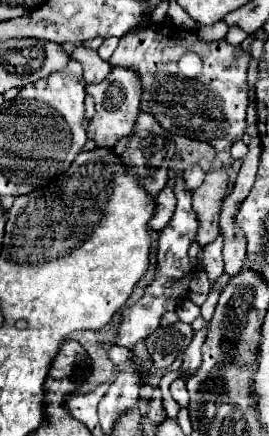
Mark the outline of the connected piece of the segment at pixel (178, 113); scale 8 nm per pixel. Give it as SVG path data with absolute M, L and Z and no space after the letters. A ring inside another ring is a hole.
M151 24L125 34L109 58L109 64L131 68L139 74L143 84L139 110L153 114L161 128L169 130L171 134L207 142L215 150L229 150L233 140L243 136L247 126L245 110L249 106L249 54L245 54L239 46L231 46L227 40L207 44L201 42L193 32L177 26ZM187 52L195 52L203 60L203 72L193 80L179 76L177 68L179 58Z

